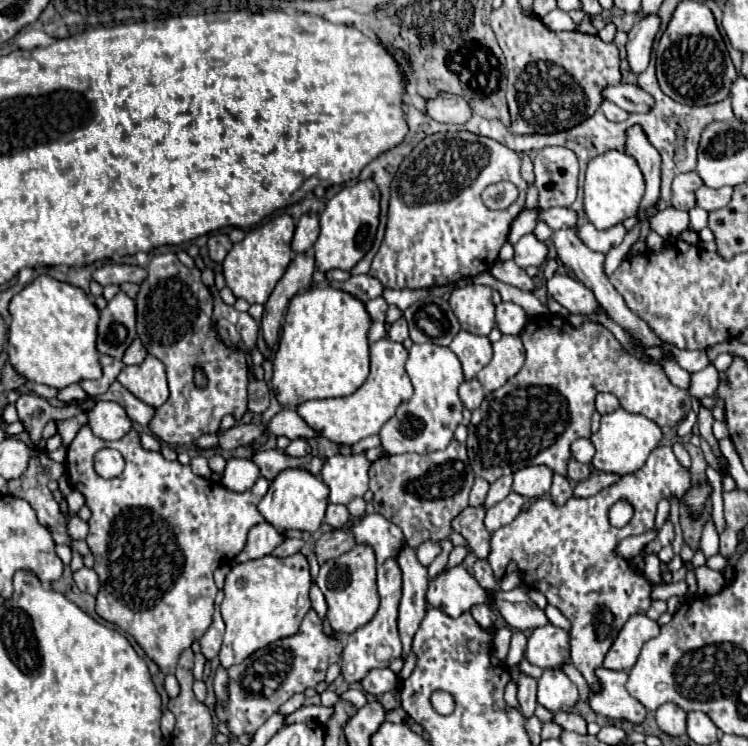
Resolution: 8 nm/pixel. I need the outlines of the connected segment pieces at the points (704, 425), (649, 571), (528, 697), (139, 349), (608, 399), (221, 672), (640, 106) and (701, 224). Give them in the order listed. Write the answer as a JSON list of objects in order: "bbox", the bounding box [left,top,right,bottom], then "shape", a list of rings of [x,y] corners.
[{"bbox":[698,408,720,456],"shape":[[[700,408],[700,412],[698,412],[698,432],[700,432],[700,436],[702,436],[704,440],[708,440],[708,444],[710,444],[712,450],[714,450],[714,454],[720,456],[720,452],[718,452],[718,440],[716,440],[714,434],[712,434],[712,422],[714,422],[712,412],[710,412],[708,408]]]},{"bbox":[641,549,665,585],"shape":[[[643,549],[641,551],[641,555],[644,558],[645,568],[644,568],[644,576],[646,579],[653,585],[664,585],[665,582],[661,576],[660,571],[660,560],[656,554],[648,554]]]},{"bbox":[510,666,536,718],"shape":[[[512,666],[510,668],[510,676],[512,676],[512,682],[518,684],[518,702],[520,702],[520,710],[522,714],[528,718],[534,714],[534,708],[536,708],[536,680],[522,674],[518,666]]]},{"bbox":[122,338,146,366],"shape":[[[136,338],[130,346],[128,346],[128,350],[124,352],[124,358],[122,358],[122,362],[128,366],[128,364],[140,364],[144,358],[146,358],[146,350],[144,350],[144,346],[142,346],[142,342]]]},{"bbox":[596,394,620,414],"shape":[[[598,394],[596,396],[596,410],[600,414],[610,414],[612,410],[618,410],[620,408],[620,402],[614,394]]]},{"bbox":[214,666,228,706],"shape":[[[220,666],[214,674],[214,692],[216,692],[216,698],[222,706],[226,706],[228,702],[228,672]]]},{"bbox":[602,84,652,114],"shape":[[[634,84],[608,86],[602,90],[602,96],[604,96],[604,100],[618,104],[626,112],[646,114],[652,108],[652,94],[644,92],[640,86],[634,86]]]},{"bbox":[690,206,708,232],"shape":[[[694,206],[690,210],[690,230],[698,232],[698,230],[706,228],[706,224],[708,224],[708,212],[702,210],[702,208],[698,208],[698,206]]]}]

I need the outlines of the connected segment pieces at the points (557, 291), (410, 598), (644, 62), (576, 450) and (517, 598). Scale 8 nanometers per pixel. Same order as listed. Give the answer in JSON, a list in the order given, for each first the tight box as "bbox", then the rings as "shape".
[{"bbox":[546,276,598,318],"shape":[[[554,276],[546,282],[550,296],[564,306],[570,314],[580,314],[588,318],[590,314],[596,312],[598,302],[592,298],[592,290],[588,290],[580,280],[568,278],[568,276]]]},{"bbox":[396,546,428,658],"shape":[[[402,546],[398,558],[396,558],[402,576],[402,602],[400,602],[400,614],[398,614],[398,630],[404,646],[404,658],[408,656],[408,650],[412,646],[412,638],[424,620],[424,614],[428,610],[426,592],[428,592],[428,572],[426,566],[422,566],[416,558],[416,552],[408,546]]]},{"bbox":[626,14,660,74],"shape":[[[648,14],[642,16],[628,32],[626,50],[628,50],[628,64],[634,74],[646,70],[658,30],[660,30],[660,18],[656,18],[656,14]]]},{"bbox":[572,438,594,464],"shape":[[[578,438],[574,444],[572,444],[572,454],[578,462],[582,464],[590,464],[592,458],[594,458],[594,446],[590,442],[590,438]]]},{"bbox":[488,582,548,630],"shape":[[[524,582],[510,592],[488,590],[488,596],[490,606],[496,608],[504,616],[504,620],[516,630],[534,630],[548,624],[546,614],[530,600],[528,586],[524,586]]]}]

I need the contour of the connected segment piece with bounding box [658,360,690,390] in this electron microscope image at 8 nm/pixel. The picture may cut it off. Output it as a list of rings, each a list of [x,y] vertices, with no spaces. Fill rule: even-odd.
[[[662,360],[662,362],[658,362],[662,368],[664,368],[664,372],[666,372],[666,376],[678,386],[678,388],[688,388],[688,384],[690,384],[690,374],[684,370],[684,368],[680,368],[680,366],[676,366],[676,362],[672,362],[672,360]]]

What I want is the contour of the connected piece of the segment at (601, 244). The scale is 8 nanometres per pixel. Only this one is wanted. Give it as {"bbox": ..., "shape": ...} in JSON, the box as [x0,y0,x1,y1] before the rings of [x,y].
{"bbox":[578,222,626,252],"shape":[[[586,222],[580,230],[578,230],[578,236],[580,240],[590,248],[590,250],[596,250],[596,252],[608,252],[610,248],[618,246],[624,236],[626,236],[626,228],[624,224],[616,224],[608,230],[596,230],[590,222]]]}

